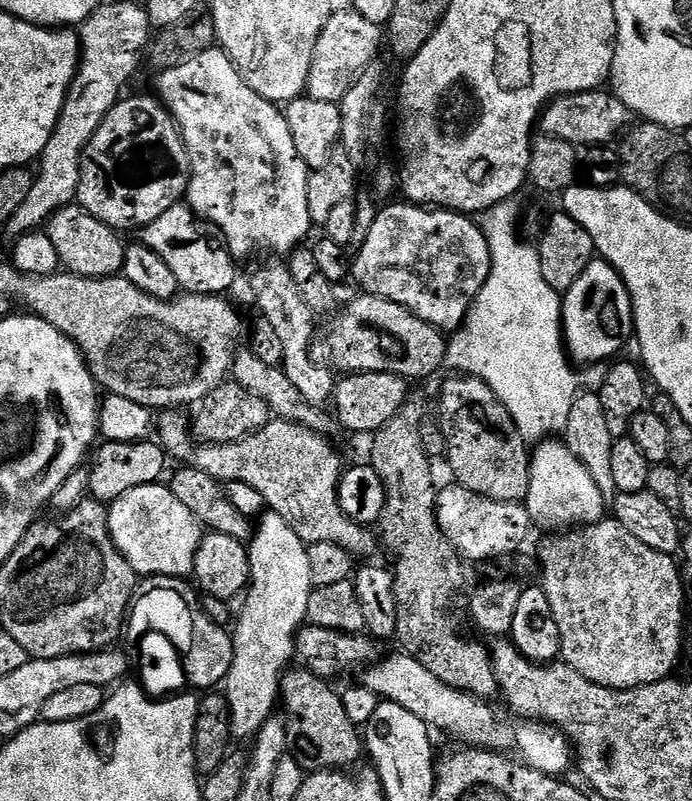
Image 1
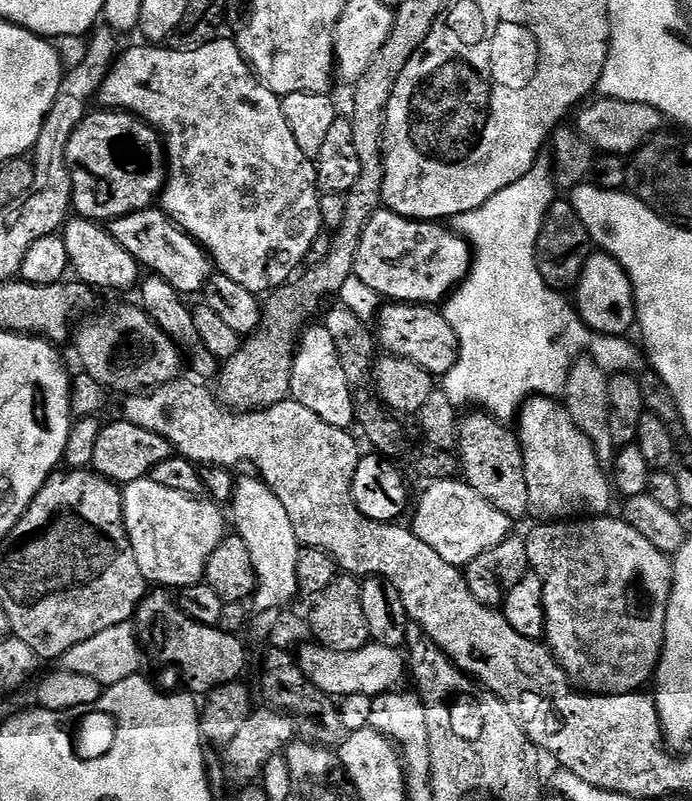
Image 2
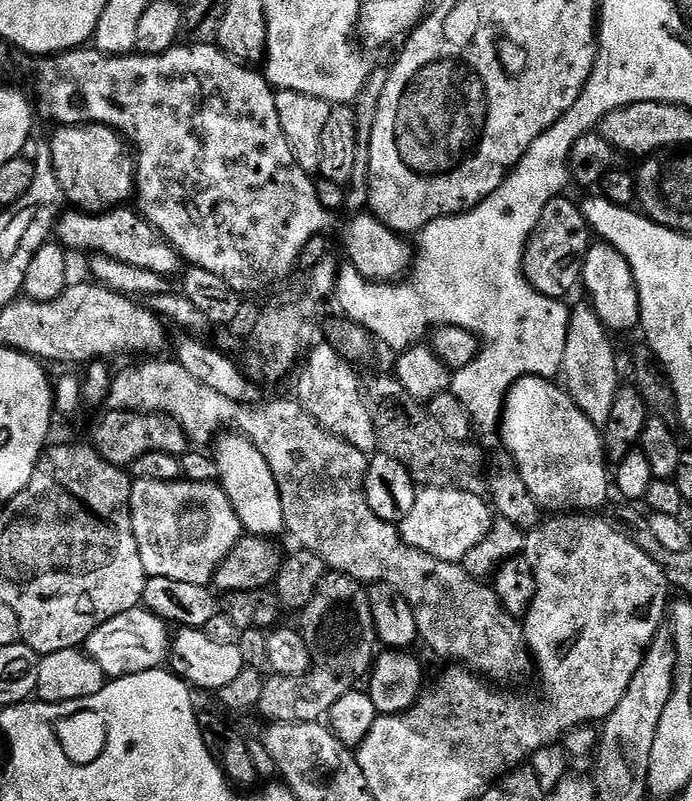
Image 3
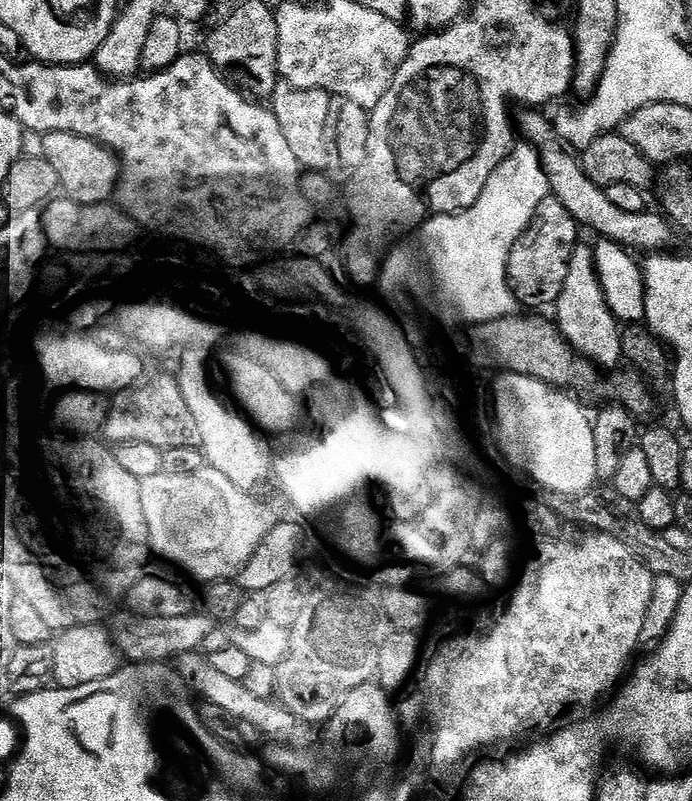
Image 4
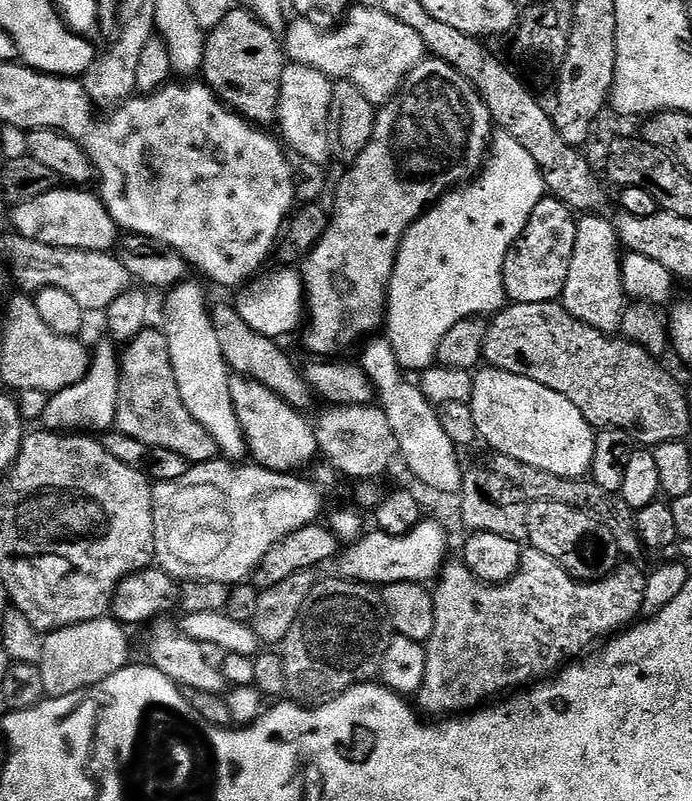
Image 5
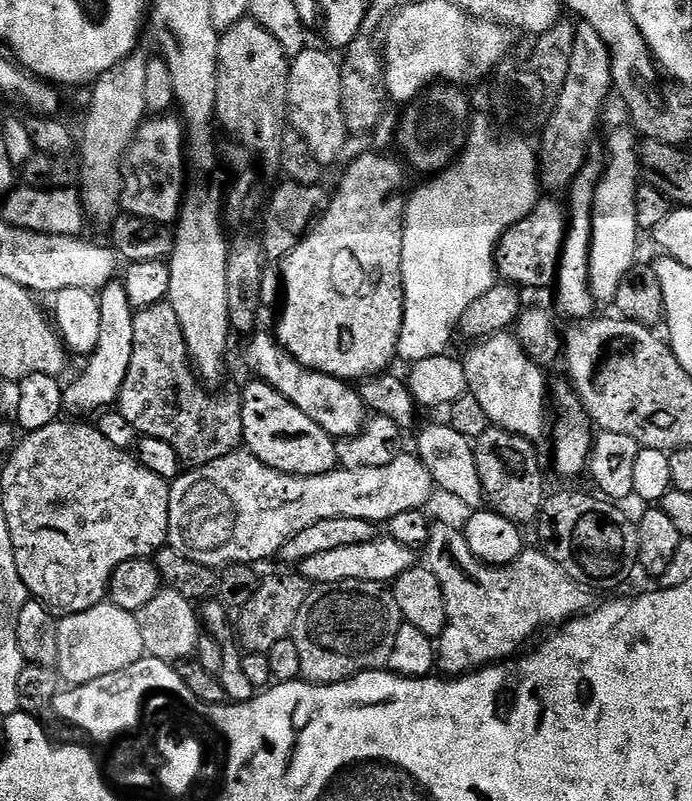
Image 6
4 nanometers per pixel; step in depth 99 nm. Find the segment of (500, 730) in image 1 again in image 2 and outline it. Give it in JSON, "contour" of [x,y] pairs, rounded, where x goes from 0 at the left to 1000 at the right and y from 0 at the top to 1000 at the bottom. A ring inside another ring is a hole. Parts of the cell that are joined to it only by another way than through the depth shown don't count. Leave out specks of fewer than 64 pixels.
{"contour":[[[454,801],[438,803],[428,814],[429,829],[448,853],[474,869],[496,871],[523,866],[549,869],[571,863],[590,833],[577,810],[533,801],[514,813],[483,813]]]}

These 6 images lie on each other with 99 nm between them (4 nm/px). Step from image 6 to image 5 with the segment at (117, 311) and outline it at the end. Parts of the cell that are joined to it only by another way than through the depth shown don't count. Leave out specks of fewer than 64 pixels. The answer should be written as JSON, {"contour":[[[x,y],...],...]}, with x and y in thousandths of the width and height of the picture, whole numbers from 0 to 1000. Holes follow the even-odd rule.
{"contour":[[[166,428],[147,429],[134,438],[133,454],[118,474],[71,496],[61,529],[71,538],[146,542],[166,533],[173,507],[173,442]]]}

